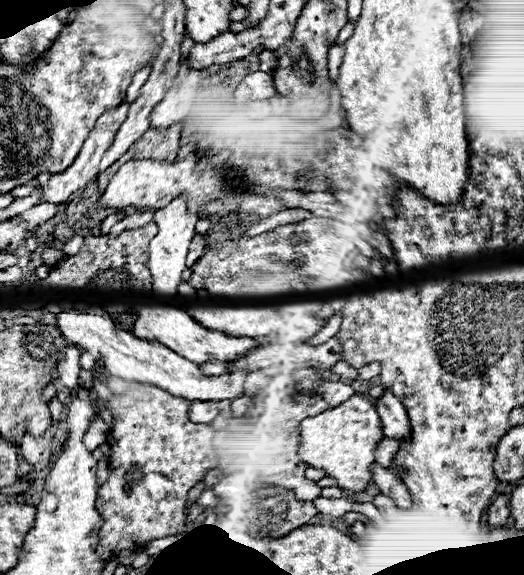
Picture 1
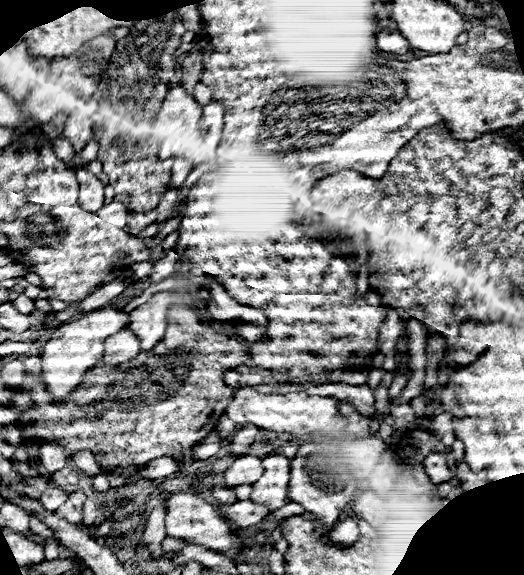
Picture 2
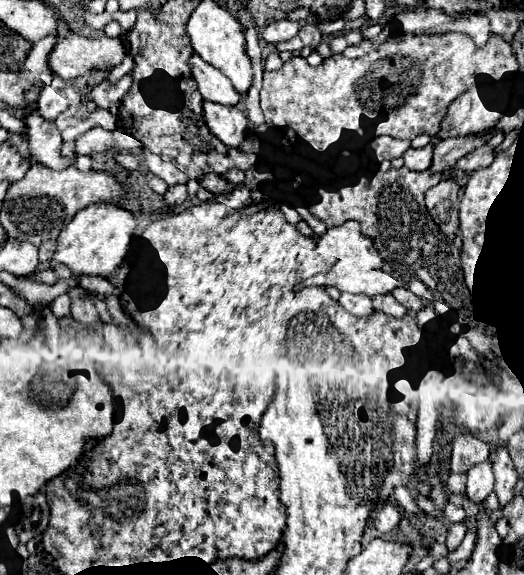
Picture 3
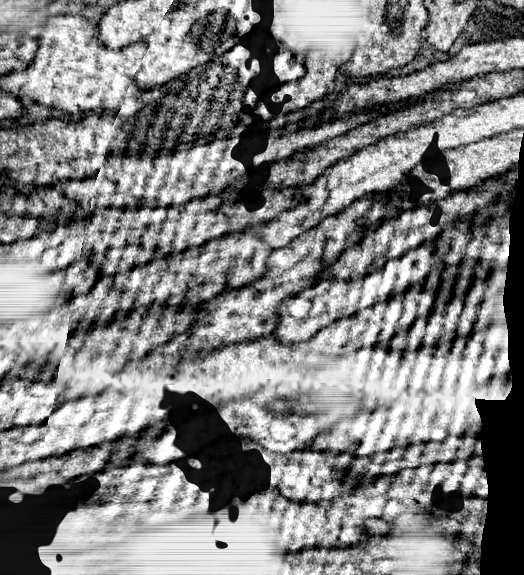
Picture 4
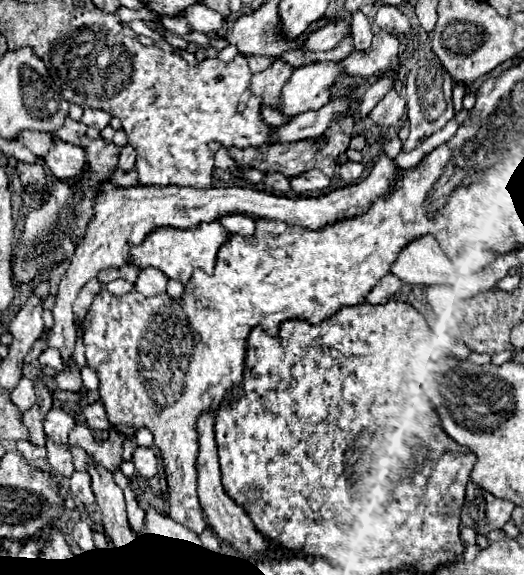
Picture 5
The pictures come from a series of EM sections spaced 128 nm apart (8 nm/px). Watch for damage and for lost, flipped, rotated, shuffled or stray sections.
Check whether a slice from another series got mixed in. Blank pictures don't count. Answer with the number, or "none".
4

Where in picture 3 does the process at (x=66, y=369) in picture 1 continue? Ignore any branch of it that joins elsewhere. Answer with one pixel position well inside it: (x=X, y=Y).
(x=280, y=31)

